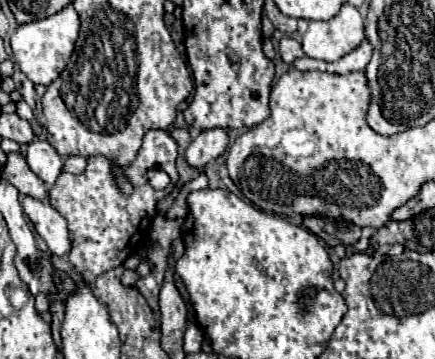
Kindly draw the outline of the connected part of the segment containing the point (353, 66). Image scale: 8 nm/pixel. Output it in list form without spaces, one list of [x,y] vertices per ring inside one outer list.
[[[364,40],[356,50],[352,50],[350,54],[342,56],[336,62],[328,62],[326,64],[326,72],[330,74],[350,74],[350,72],[360,72],[366,68],[366,64],[370,62],[372,56],[372,46]]]

